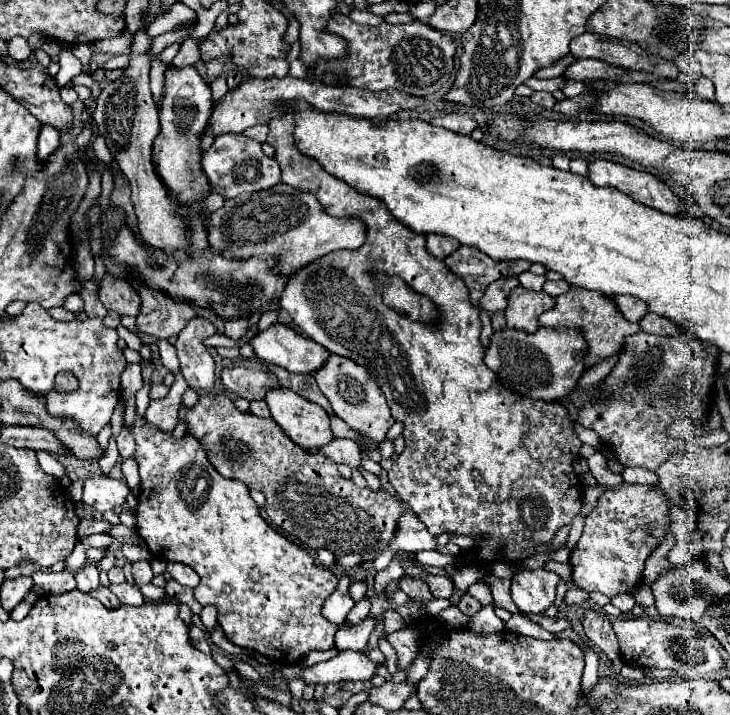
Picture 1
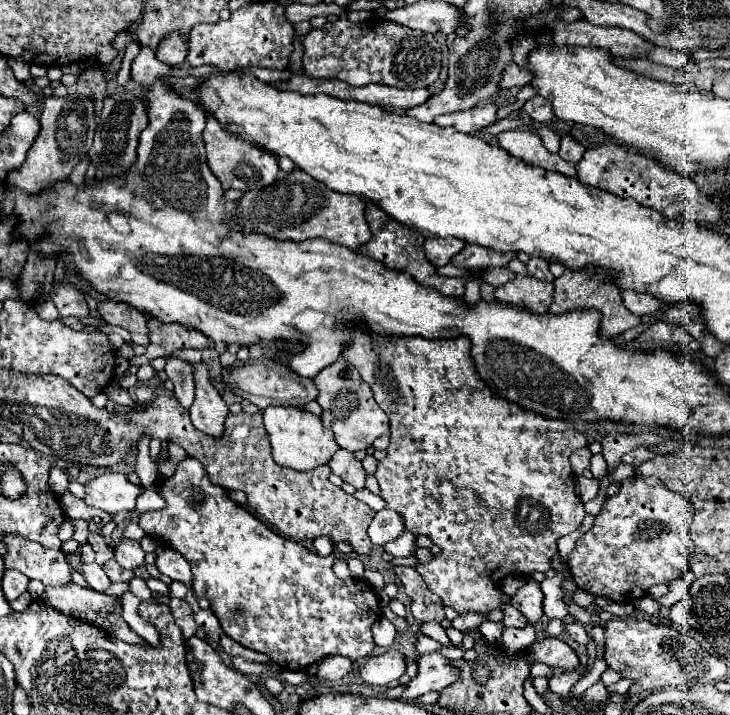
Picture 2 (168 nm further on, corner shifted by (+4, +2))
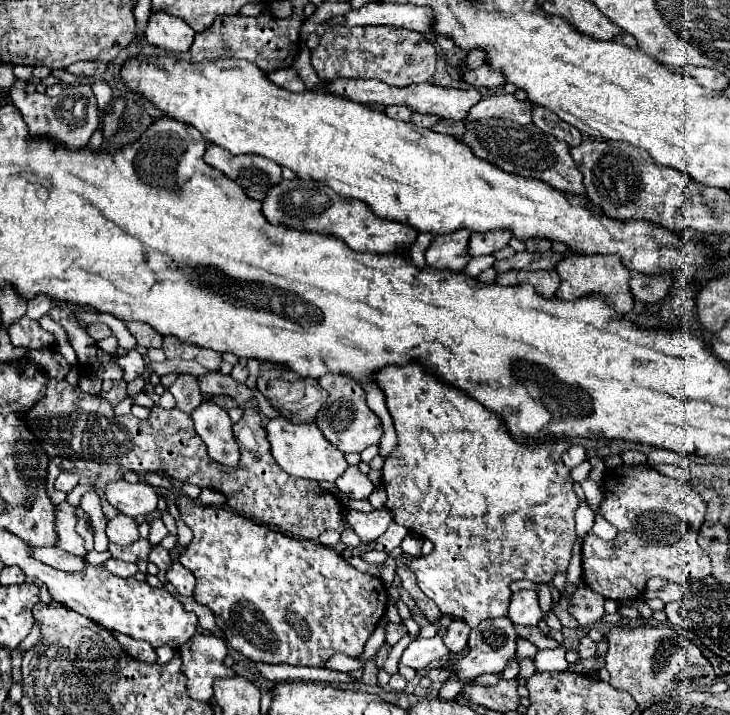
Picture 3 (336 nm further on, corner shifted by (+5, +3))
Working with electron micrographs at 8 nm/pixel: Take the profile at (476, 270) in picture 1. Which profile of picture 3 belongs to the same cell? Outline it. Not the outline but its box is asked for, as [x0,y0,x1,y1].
[470,231,512,255]

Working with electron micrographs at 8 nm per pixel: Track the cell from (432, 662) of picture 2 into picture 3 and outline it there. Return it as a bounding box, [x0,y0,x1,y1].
[446,617,520,679]

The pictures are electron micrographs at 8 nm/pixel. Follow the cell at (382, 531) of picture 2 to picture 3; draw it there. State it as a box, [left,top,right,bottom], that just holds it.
[344,507,392,541]

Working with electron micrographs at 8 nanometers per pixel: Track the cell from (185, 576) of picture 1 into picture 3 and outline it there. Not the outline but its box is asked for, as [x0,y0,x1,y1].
[148,545,172,571]

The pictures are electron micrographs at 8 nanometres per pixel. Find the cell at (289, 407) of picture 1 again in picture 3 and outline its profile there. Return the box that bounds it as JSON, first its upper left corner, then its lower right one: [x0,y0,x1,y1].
[266,417,348,483]

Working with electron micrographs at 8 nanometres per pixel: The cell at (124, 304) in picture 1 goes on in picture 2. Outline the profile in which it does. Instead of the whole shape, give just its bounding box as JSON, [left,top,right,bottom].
[97,300,147,334]

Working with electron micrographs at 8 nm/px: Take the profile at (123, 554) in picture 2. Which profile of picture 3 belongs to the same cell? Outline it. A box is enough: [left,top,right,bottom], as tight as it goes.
[106,513,140,545]

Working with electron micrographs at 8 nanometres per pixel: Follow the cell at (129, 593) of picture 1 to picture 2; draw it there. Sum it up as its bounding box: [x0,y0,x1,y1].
[69,556,111,592]

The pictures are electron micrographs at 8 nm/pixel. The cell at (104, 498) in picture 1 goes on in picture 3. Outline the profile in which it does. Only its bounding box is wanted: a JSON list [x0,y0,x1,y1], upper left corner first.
[106,479,158,517]

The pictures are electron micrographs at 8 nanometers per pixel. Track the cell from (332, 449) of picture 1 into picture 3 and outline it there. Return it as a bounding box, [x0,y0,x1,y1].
[336,467,374,499]

